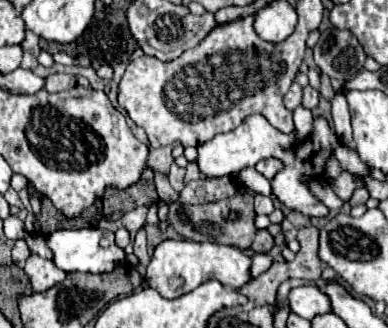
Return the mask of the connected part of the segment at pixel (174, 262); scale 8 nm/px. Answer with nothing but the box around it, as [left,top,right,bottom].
[146,240,252,298]

